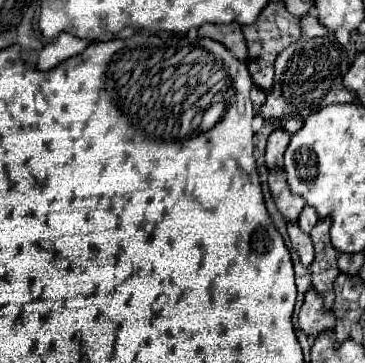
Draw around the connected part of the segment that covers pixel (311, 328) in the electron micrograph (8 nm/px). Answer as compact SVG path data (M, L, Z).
M309 289L305 293L305 301L299 313L299 327L313 339L321 331L335 327L335 315L323 307L323 297L315 293L315 289Z

